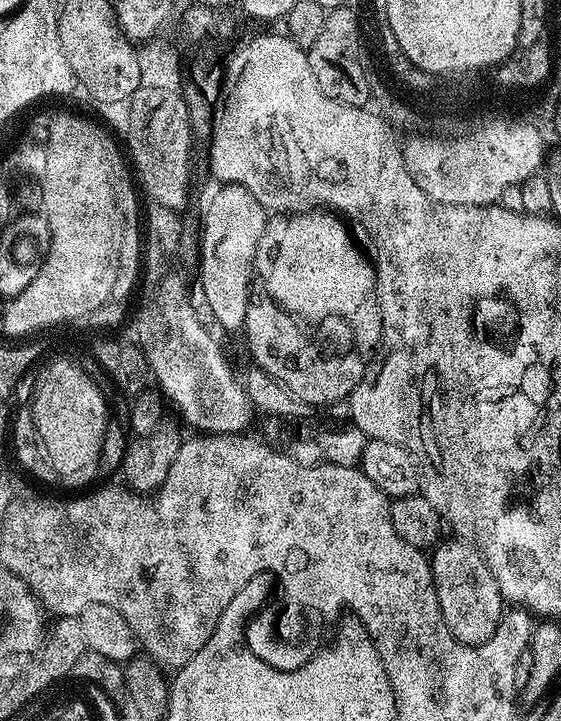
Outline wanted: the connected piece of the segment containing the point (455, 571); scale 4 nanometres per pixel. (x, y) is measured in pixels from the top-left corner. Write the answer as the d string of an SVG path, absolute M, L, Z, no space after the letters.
M441 539L430 552L438 606L450 634L454 634L458 642L481 644L491 638L494 630L498 630L500 619L506 611L506 601L480 549L467 540L451 539Z

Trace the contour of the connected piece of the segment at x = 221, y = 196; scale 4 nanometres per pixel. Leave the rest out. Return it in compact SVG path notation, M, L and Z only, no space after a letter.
M240 185L233 186L220 186L217 187L217 192L213 194L212 201L208 204L208 209L204 212L204 229L200 232L200 284L198 284L199 291L204 293L204 303L207 311L212 311L212 316L225 328L228 332L239 333L243 329L246 322L246 310L248 309L248 303L252 297L254 291L254 285L252 285L252 263L256 260L256 251L260 248L260 243L264 240L264 231L268 228L268 216L270 217L269 209L265 208L260 203L260 198L254 194L250 194L247 188L243 188Z

